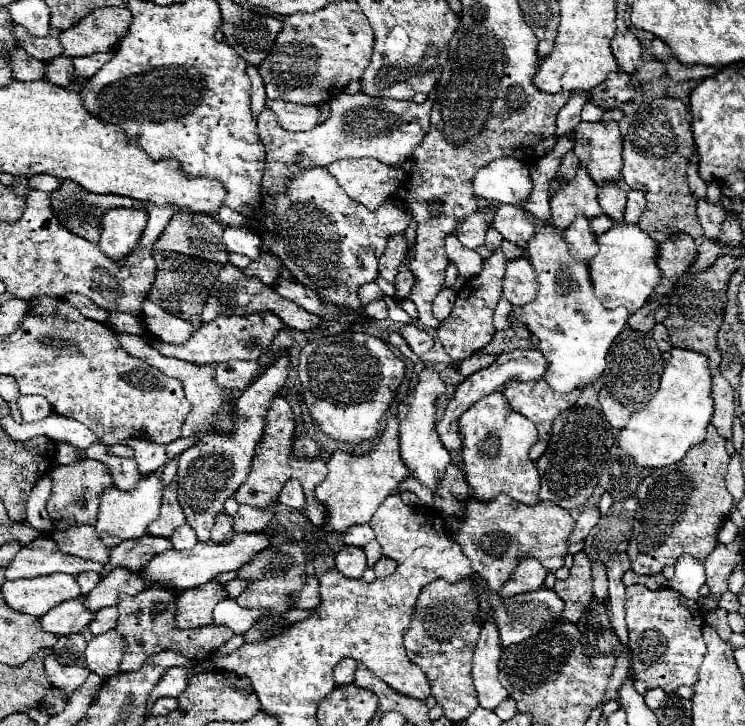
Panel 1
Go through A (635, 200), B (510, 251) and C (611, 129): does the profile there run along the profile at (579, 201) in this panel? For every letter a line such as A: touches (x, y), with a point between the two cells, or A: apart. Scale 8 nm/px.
A: apart
B: apart
C: touches (589, 176)

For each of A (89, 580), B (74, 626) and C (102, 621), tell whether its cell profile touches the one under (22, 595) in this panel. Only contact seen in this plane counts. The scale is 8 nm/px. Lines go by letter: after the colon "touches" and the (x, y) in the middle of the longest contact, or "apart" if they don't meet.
A: touches (78, 585)
B: touches (59, 604)
C: apart

